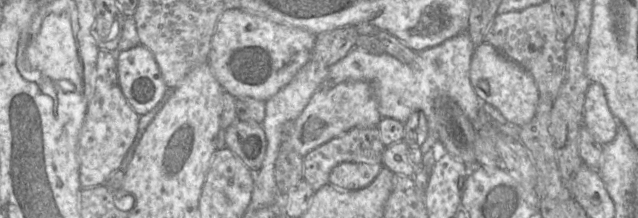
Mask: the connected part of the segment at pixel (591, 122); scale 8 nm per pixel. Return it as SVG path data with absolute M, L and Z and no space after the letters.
M590 83L584 100L583 126L600 144L610 143L616 136L618 121L611 113L604 88Z

